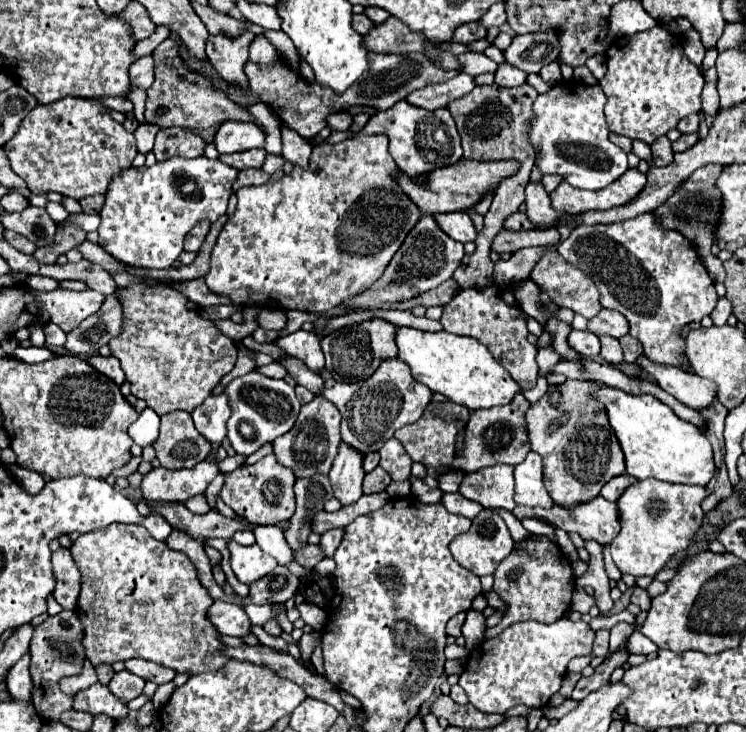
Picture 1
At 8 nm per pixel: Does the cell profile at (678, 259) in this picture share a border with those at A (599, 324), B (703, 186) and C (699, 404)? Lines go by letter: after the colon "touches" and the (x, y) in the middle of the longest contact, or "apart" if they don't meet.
A: touches (620, 314)
B: touches (687, 241)
C: touches (662, 363)

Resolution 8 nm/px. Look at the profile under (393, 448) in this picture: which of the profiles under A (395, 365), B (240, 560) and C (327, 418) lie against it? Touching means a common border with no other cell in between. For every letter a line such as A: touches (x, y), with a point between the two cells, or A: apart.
A: touches (384, 443)
B: apart
C: apart

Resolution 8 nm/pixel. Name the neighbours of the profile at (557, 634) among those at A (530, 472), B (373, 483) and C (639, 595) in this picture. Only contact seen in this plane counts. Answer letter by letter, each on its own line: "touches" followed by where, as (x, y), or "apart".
A: apart
B: apart
C: apart

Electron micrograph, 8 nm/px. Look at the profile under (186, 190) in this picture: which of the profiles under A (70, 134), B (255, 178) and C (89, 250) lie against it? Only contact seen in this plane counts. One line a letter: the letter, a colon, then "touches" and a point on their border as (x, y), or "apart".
A: touches (113, 177)
B: touches (234, 181)
C: touches (111, 255)

